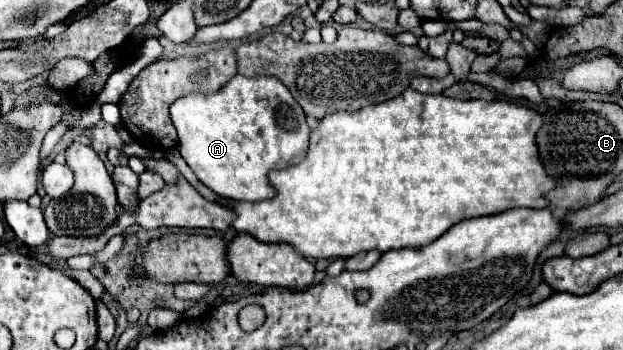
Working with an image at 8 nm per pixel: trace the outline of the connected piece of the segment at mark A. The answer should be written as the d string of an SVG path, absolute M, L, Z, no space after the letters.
M235 75L217 93L191 93L171 105L177 129L177 149L197 179L221 197L261 201L273 197L267 181L271 169L287 169L307 155L309 127L301 105L289 89L271 75Z

